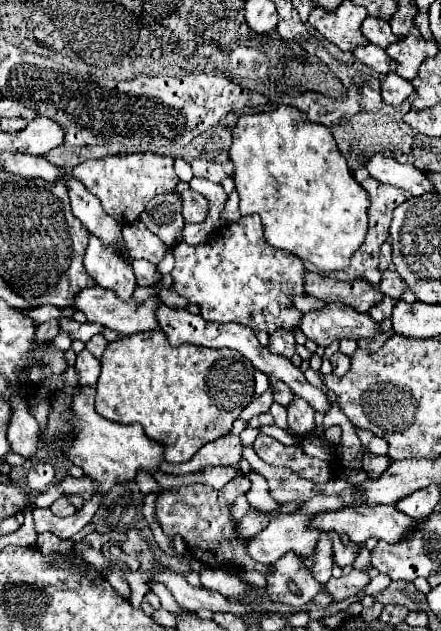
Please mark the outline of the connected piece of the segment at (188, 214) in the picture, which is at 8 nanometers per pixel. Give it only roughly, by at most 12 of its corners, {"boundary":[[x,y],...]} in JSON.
{"boundary":[[193,189],[181,197],[185,223],[203,223],[207,199]]}

